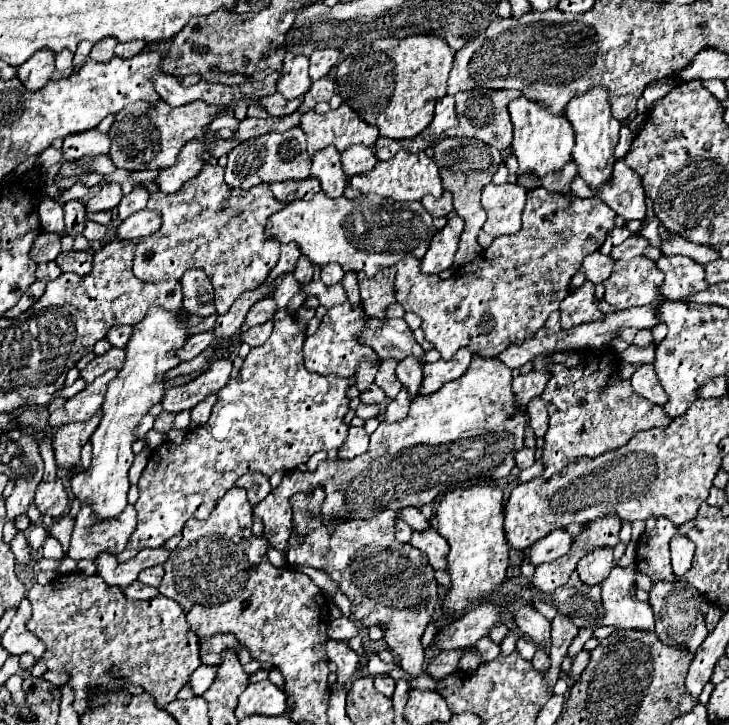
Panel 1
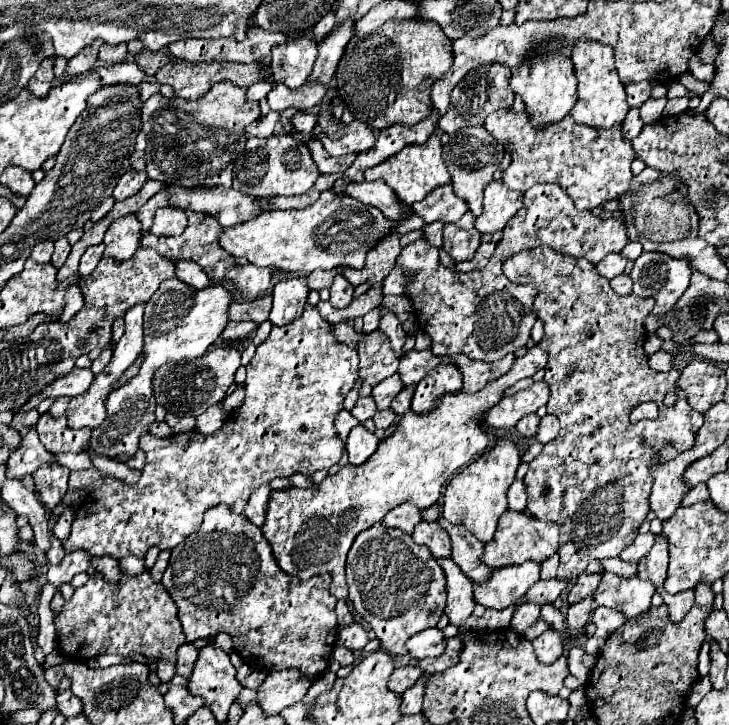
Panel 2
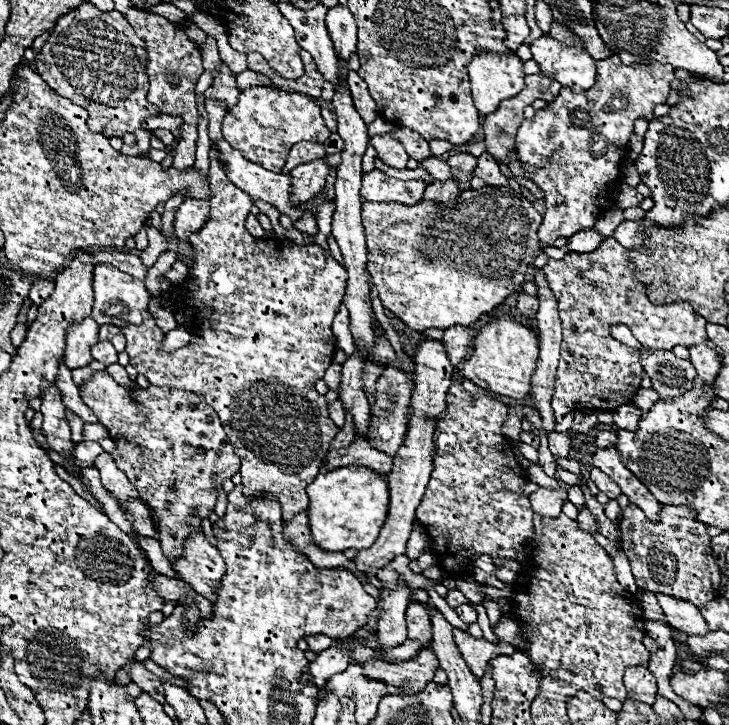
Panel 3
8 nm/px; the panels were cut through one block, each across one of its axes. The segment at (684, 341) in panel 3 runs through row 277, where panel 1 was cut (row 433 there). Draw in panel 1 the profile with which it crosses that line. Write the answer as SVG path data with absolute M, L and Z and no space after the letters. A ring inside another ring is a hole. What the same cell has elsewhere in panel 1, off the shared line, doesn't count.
M606 346L602 350L592 350L592 352L588 352L588 356L586 356L586 352L582 352L580 364L576 368L566 368L564 364L546 364L542 360L542 356L538 356L534 360L534 370L550 370L552 372L552 378L548 380L548 384L546 384L542 396L540 396L546 402L548 416L550 416L550 426L548 426L546 436L544 436L546 442L544 442L542 462L544 462L546 470L544 470L542 478L550 478L554 472L564 468L566 464L570 464L578 456L588 456L588 458L600 456L600 454L604 454L608 450L624 446L640 430L666 428L672 422L662 412L660 406L656 406L650 400L638 396L632 390L630 382L626 382L626 380L622 380L618 376L618 366L620 366L620 358L610 346Z

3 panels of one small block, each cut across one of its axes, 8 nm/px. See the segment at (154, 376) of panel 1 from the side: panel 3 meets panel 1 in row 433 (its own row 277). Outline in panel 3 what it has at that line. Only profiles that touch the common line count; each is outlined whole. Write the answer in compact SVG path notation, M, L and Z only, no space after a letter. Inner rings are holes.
M96 264L94 294L96 294L96 300L94 300L92 316L98 324L114 324L118 328L126 324L142 324L142 312L148 310L148 302L150 302L150 292L146 290L142 280L126 272L120 272L112 264Z

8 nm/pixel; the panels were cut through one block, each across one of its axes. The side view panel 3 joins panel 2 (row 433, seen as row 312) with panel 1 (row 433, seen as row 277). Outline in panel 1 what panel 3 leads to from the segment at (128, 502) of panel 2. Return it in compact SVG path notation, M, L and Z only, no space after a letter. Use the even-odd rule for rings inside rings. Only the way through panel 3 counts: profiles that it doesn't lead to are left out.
M286 310L276 312L270 338L262 346L250 350L238 376L218 392L218 404L214 404L208 422L204 426L190 428L184 444L162 442L152 452L148 466L140 476L140 498L134 504L138 512L138 526L132 532L124 552L118 554L120 562L136 556L144 548L164 546L170 536L182 530L188 518L204 520L210 516L216 500L220 500L242 474L262 472L266 476L272 476L274 472L294 470L298 464L308 462L314 452L332 448L338 450L342 446L348 436L348 426L342 422L350 402L346 398L346 390L354 384L354 378L348 380L340 376L320 376L308 372L302 362L304 328L306 324L296 324L294 316L290 316Z

